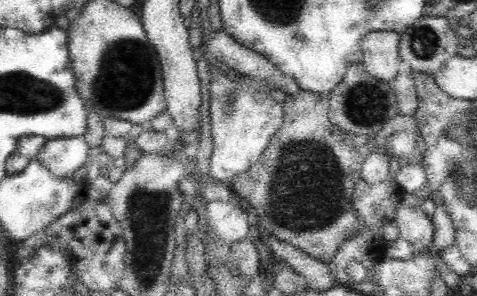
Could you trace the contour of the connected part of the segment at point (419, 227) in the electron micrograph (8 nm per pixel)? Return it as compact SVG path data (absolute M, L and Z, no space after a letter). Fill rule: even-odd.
M401 200L395 211L394 220L405 239L416 249L417 255L425 254L434 237L434 224L431 216L419 208L413 208Z

